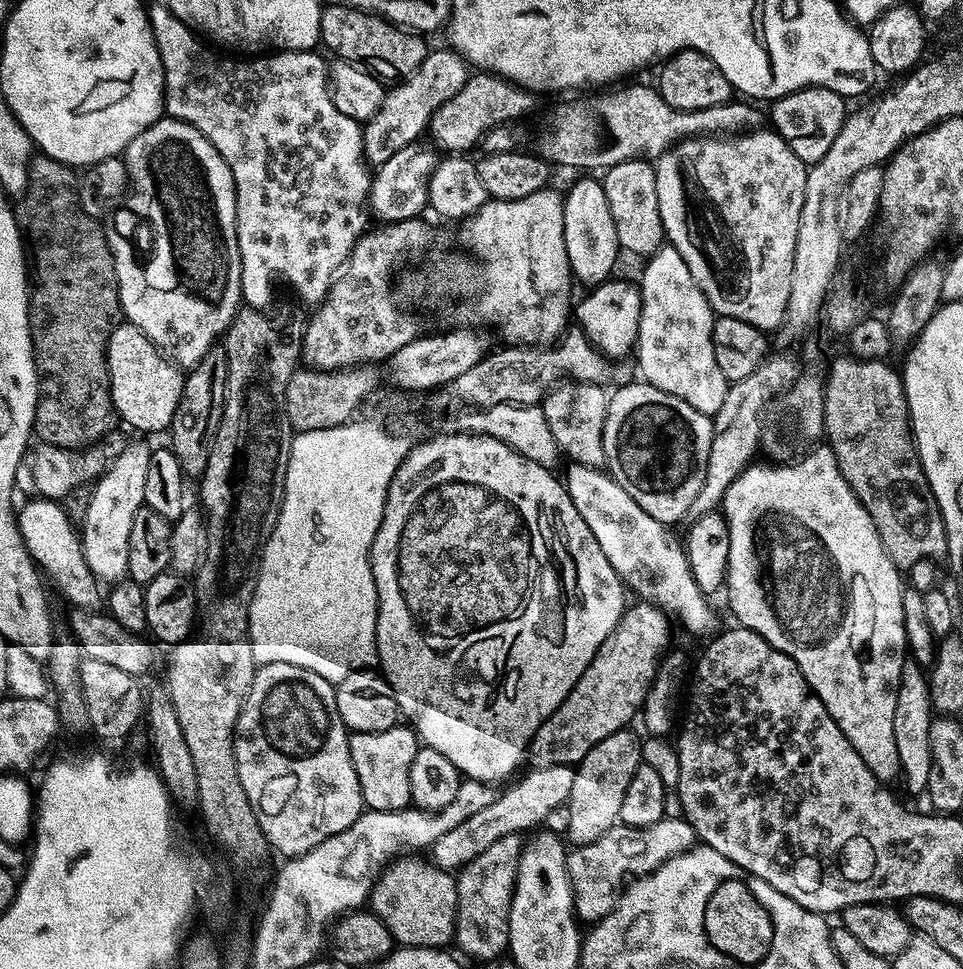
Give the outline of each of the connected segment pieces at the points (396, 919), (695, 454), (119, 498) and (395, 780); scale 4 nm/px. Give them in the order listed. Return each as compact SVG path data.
M404 854L393 859L379 873L380 881L373 883L370 888L370 908L376 919L387 926L397 945L409 948L439 948L453 939L456 935L456 878L451 871L436 867L427 859L415 860L415 855Z
M643 382L623 384L621 383L615 389L615 391L617 390L616 393L613 391L608 397L608 413L604 423L604 459L607 471L616 479L618 486L622 486L622 490L626 490L626 494L630 494L630 498L634 498L634 502L638 502L638 506L642 506L642 510L646 510L646 514L650 514L650 518L654 518L666 526L672 526L675 520L681 521L685 517L688 508L690 508L690 502L693 502L698 490L702 487L703 479L706 477L707 458L710 456L712 440L713 417L694 410L694 406L690 406L690 402L686 402L669 392L663 392L652 384Z
M132 444L129 448L124 448L120 453L115 453L114 459L109 463L108 467L104 469L104 475L99 477L95 481L94 486L96 489L92 492L92 497L88 500L88 509L84 512L84 530L82 528L82 543L83 552L85 556L85 561L88 563L90 573L97 581L103 582L105 580L106 585L112 586L116 584L117 581L125 579L128 571L128 543L130 542L130 526L134 526L134 514L138 514L140 508L145 507L144 503L144 491L146 490L146 474L150 470L150 458L152 457L153 449L151 447L147 448L144 444Z
M397 726L381 732L353 732L348 737L348 746L365 809L373 812L399 812L412 804L410 766L414 762L418 737L411 727Z

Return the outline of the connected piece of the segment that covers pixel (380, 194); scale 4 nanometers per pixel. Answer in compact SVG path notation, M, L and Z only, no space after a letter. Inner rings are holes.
M423 143L408 144L398 154L394 154L386 162L375 169L372 185L368 191L367 207L371 215L385 220L385 225L396 226L401 222L412 222L423 208L429 207L428 179L436 167L438 152L435 147L423 148Z

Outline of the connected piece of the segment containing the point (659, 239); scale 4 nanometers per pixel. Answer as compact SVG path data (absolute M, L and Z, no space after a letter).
M637 158L611 165L604 174L602 183L610 214L614 218L619 247L625 253L626 251L633 252L634 255L641 256L641 258L651 256L661 248L666 240L662 218L658 214L655 167L647 159Z

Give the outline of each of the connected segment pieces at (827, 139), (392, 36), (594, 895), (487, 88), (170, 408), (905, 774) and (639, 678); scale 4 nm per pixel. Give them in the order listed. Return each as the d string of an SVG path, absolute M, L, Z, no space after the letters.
M819 86L799 88L797 92L777 96L771 101L771 127L788 143L790 150L798 154L798 158L805 166L818 164L832 152L834 138L838 138L842 130L846 119L844 104L846 104L845 97L832 88Z
M344 2L332 4L329 8L328 5L321 7L320 39L323 47L336 52L332 54L339 59L355 62L388 82L411 76L430 51L430 45L424 41L427 39L423 35L393 24L391 20L372 11L350 8Z
M665 818L651 828L629 828L627 824L618 822L613 828L606 830L602 838L573 847L567 853L566 859L577 917L581 921L588 920L587 922L601 920L616 906L627 872L643 874L655 868L665 858L695 845L697 840L696 832L687 820Z
M483 70L477 71L464 83L462 90L442 102L438 110L434 110L432 120L429 121L426 132L432 135L431 143L437 149L448 154L464 154L475 144L479 145L481 140L493 128L508 122L511 116L520 116L532 108L533 93L529 89L513 84L511 80Z
M119 323L108 340L108 374L112 404L119 419L142 431L160 432L169 429L176 413L185 375L167 355L140 329Z
M905 661L901 665L900 682L896 688L894 742L898 749L902 781L904 780L907 790L912 794L923 795L928 788L932 765L929 730L933 719L934 709L927 675L915 661Z
M652 602L629 603L621 614L620 620L613 626L613 630L602 642L584 672L578 678L576 685L568 691L568 696L554 710L544 724L532 735L530 754L532 764L537 768L567 764L579 764L584 754L610 734L627 729L632 719L637 719L648 692L655 682L656 673L660 668L662 657L665 655L664 647L668 644L668 620L670 616L663 607Z

